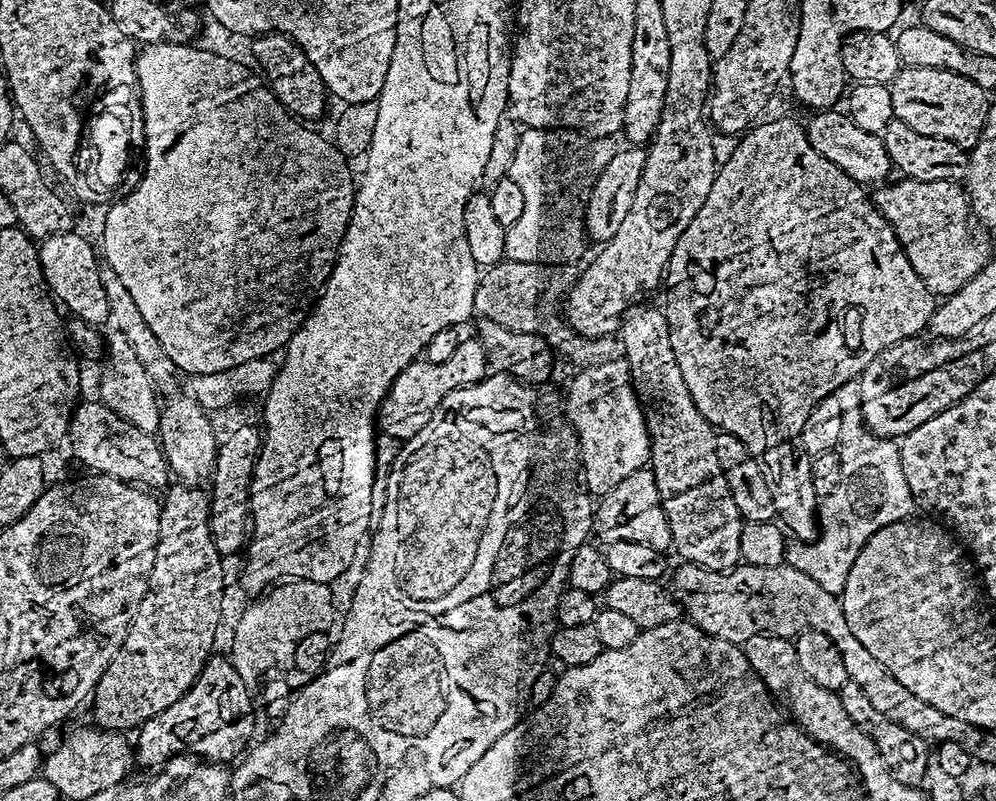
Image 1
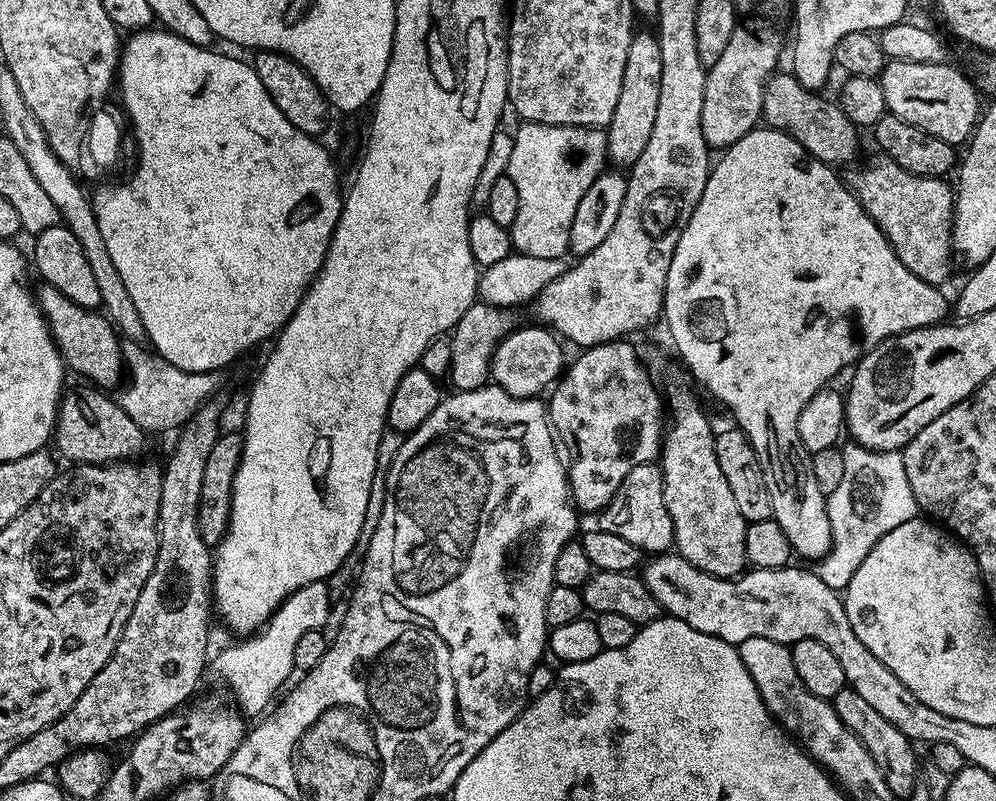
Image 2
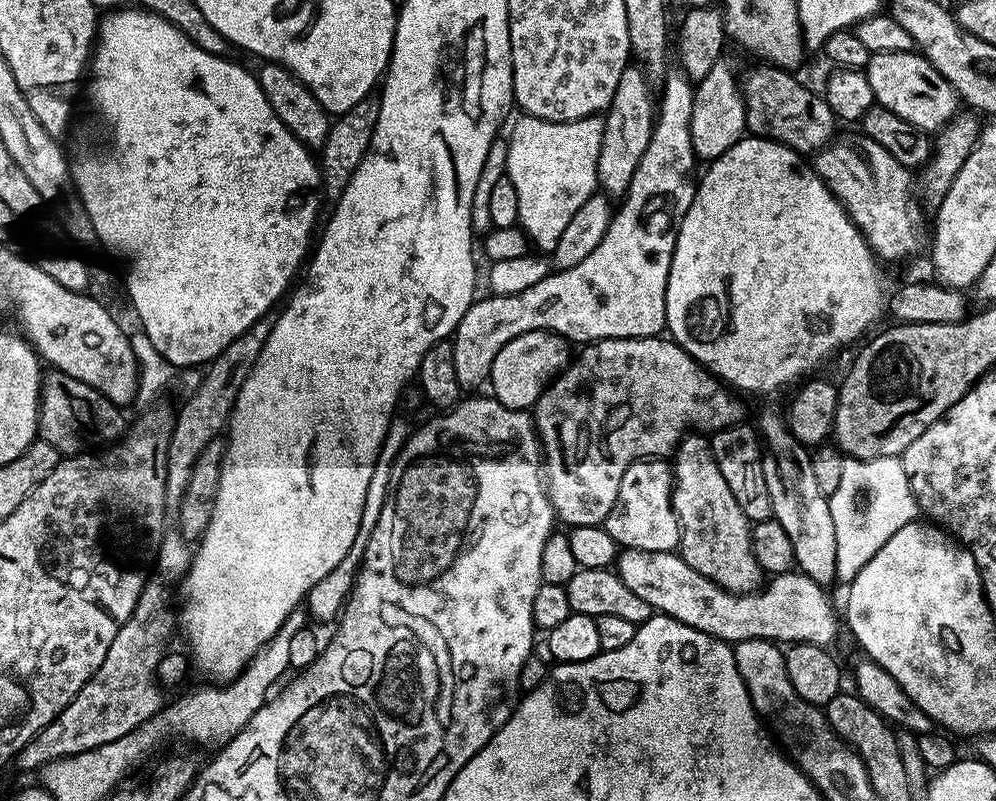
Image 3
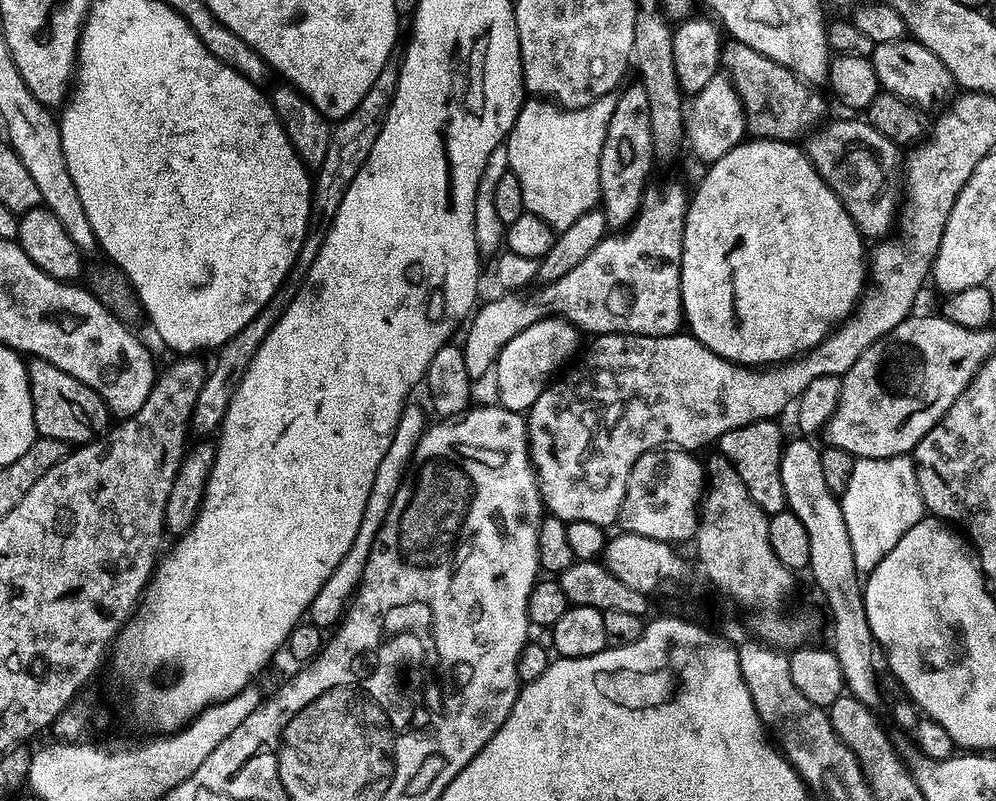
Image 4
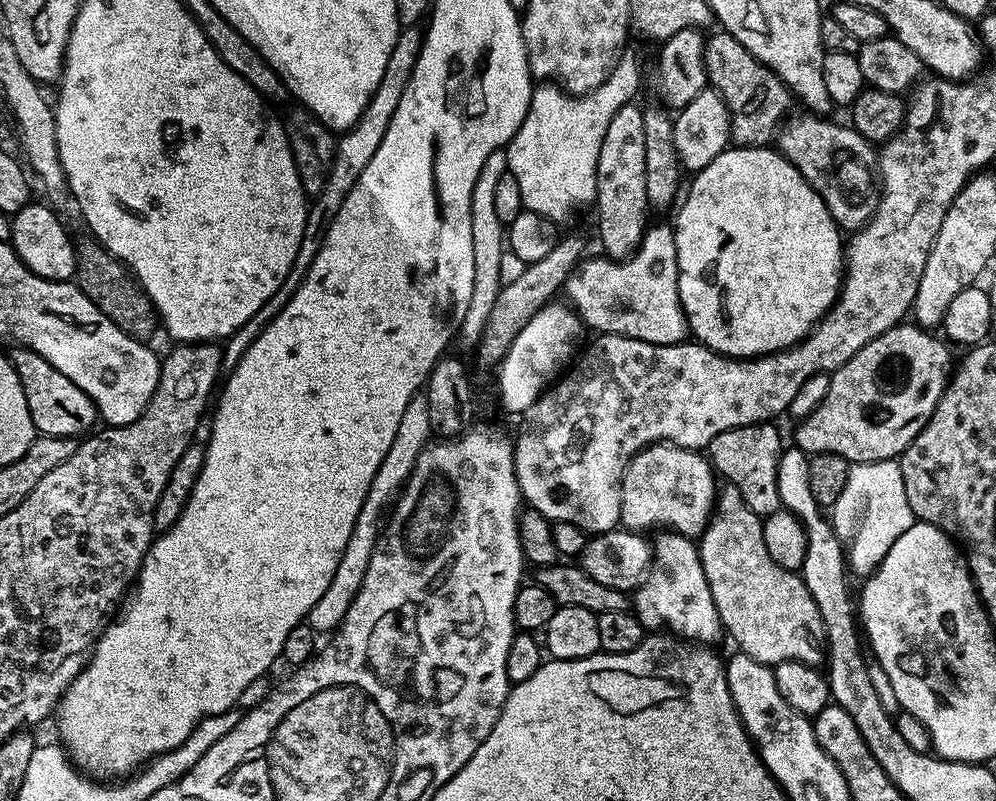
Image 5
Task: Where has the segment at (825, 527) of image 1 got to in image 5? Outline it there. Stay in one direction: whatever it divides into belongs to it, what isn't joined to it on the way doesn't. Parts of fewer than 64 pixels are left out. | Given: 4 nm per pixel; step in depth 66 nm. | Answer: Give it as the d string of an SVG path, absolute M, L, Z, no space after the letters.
M899 459L875 460L869 464L853 463L848 469L846 490L830 506L830 523L833 532L843 533L843 528L856 528L852 532L852 548L847 549L846 560L851 571L857 572L860 578L867 578L880 567L880 563L886 558L886 554L894 542L914 523L914 513L908 497L908 487L904 481L904 471L900 469Z

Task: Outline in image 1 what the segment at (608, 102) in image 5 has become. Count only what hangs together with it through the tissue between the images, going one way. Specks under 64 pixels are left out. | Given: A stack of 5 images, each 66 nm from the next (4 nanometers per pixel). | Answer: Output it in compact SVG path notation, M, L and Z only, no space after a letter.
M524 128L518 136L518 150L514 150L514 160L510 162L508 167L509 178L514 182L518 182L519 188L522 190L522 199L525 200L526 206L522 206L522 218L518 218L518 222L514 222L514 226L507 228L505 234L505 250L504 255L507 259L514 262L538 262L539 264L576 264L579 256L584 252L584 244L586 245L586 233L584 230L584 201L588 198L588 191L592 188L592 183L598 178L598 174L602 174L602 170L606 170L606 162L610 162L610 158L614 158L614 154L618 151L617 141L610 136L594 136L581 134L576 130L553 130L551 128Z

